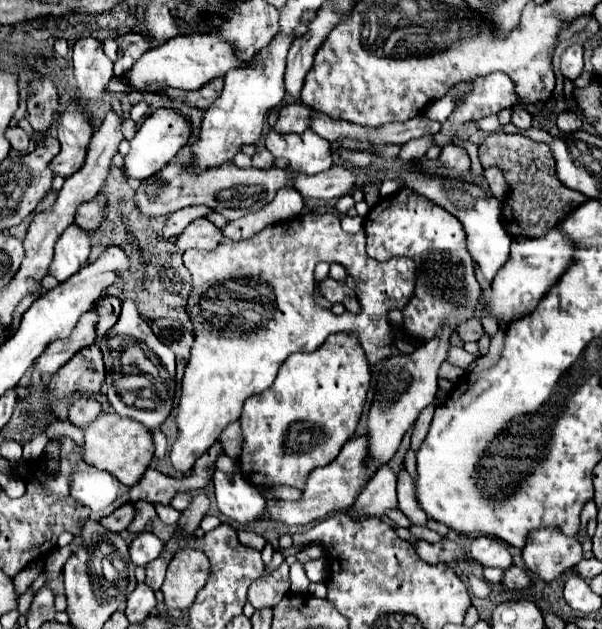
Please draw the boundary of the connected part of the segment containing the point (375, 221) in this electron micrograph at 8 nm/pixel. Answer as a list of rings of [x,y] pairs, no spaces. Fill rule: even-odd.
[[[402,187],[392,197],[382,197],[364,219],[366,252],[378,261],[396,255],[410,257],[418,269],[416,295],[410,297],[404,313],[404,333],[414,343],[434,339],[436,331],[448,327],[456,331],[474,317],[480,305],[480,285],[474,277],[474,261],[466,249],[466,233],[460,221],[430,199]]]

